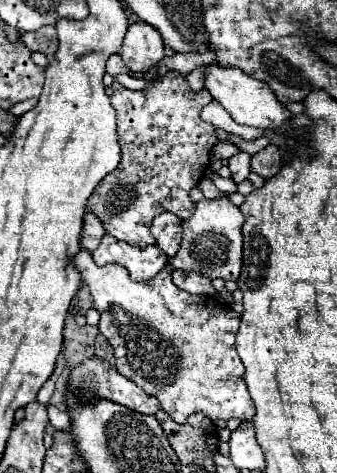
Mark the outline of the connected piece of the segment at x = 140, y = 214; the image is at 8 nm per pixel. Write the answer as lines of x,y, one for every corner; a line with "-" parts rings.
169,70
161,80
149,82
139,92
117,82
113,82
111,88
111,106
117,112
121,162
95,188
87,210
103,222
107,234
145,248
155,244
155,238
149,232
155,216
171,212
187,220
195,212
195,202
191,202
189,190
203,178
209,166
211,148
217,144
217,128
203,122
199,112
213,98
207,88
193,92
185,74
175,70

